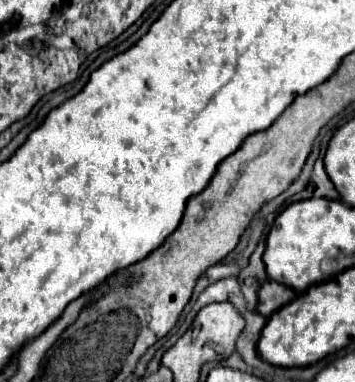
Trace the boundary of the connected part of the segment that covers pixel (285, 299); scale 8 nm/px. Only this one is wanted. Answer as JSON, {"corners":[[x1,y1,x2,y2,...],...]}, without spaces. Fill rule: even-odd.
{"corners":[[267,281,259,289,259,307,257,311,263,313,263,317,271,317,275,311,279,311,283,305,291,303,297,297,297,293,291,287,285,287,275,281]]}

